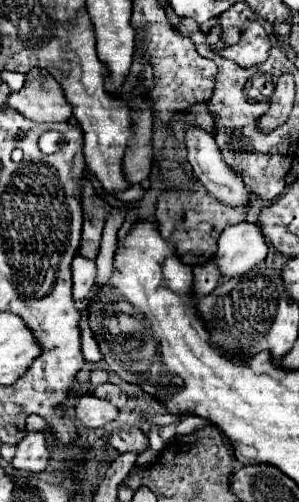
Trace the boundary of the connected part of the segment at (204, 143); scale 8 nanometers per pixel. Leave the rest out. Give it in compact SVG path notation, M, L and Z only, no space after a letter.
M191 128L187 134L187 160L193 166L193 174L197 176L197 180L207 188L209 194L213 194L217 200L221 200L221 204L229 204L229 206L249 206L249 198L251 192L249 188L245 188L245 182L241 180L241 176L237 176L237 172L233 172L223 156L221 150L217 148L217 142L211 134L203 132L201 128Z

